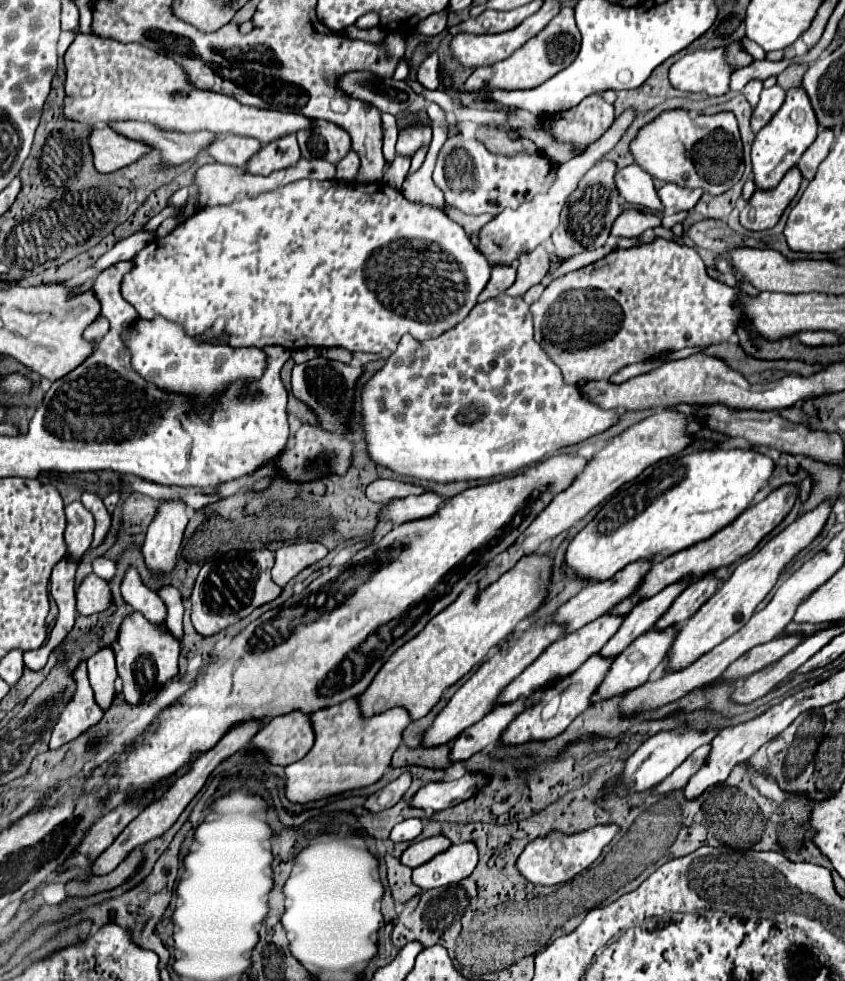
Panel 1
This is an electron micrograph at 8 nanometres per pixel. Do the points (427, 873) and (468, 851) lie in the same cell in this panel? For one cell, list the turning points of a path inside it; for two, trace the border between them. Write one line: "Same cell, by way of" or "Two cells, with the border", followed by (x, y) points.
Same cell, by way of (447, 863)

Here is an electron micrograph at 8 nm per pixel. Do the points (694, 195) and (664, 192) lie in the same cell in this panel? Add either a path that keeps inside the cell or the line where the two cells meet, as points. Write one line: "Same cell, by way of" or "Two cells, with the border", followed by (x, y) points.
Same cell, by way of (690, 200), (678, 192)

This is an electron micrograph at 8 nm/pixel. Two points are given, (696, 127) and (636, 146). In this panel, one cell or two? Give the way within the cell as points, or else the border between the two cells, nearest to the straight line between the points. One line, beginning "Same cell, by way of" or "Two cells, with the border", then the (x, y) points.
Same cell, by way of (678, 121)

